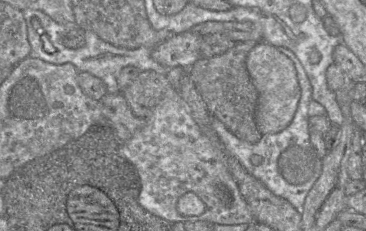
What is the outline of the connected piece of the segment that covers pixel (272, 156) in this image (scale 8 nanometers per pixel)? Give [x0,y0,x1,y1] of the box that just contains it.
[211,47,322,213]

